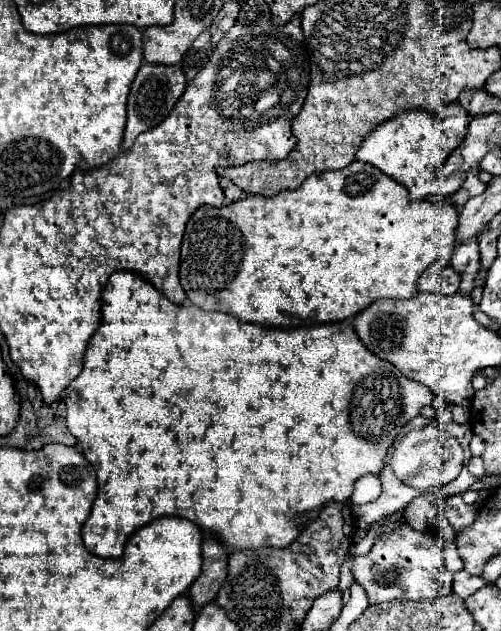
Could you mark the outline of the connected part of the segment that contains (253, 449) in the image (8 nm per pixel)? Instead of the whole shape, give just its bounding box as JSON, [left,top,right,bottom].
[63,270,433,558]

